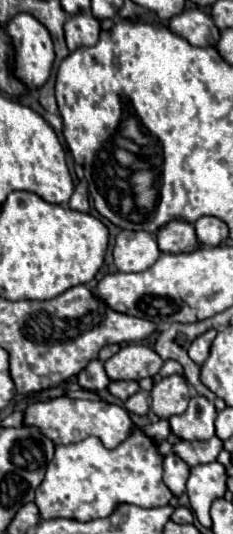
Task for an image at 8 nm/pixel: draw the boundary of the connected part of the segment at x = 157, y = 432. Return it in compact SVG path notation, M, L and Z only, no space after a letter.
M161 419L159 425L147 425L147 427L143 427L143 431L149 437L155 437L155 441L161 441L161 439L167 439L169 437L171 427L169 427L169 421L167 419Z

